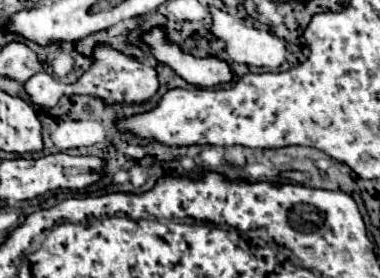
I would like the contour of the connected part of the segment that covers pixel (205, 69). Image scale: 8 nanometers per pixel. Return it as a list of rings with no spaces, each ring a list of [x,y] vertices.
[[[160,39],[152,53],[160,63],[168,63],[182,79],[198,87],[216,87],[232,79],[232,69],[228,67],[228,63],[220,61],[218,57],[196,59],[182,53],[178,45],[168,43],[166,39]]]

